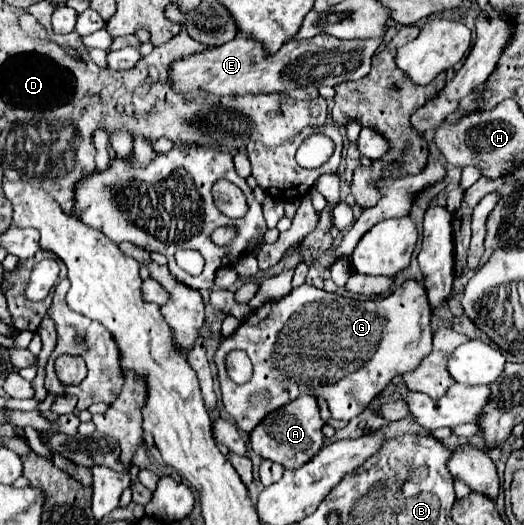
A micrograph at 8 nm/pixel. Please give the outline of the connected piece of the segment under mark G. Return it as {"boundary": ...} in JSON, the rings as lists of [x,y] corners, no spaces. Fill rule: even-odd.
{"boundary":[[[407,280],[385,298],[363,302],[303,284],[287,296],[253,310],[235,334],[221,342],[215,352],[215,366],[223,408],[249,434],[269,412],[283,408],[301,394],[325,398],[331,418],[349,422],[395,376],[417,370],[431,348],[431,310],[421,282]],[[235,348],[245,350],[253,362],[251,382],[235,384],[225,372],[225,354]]]}

